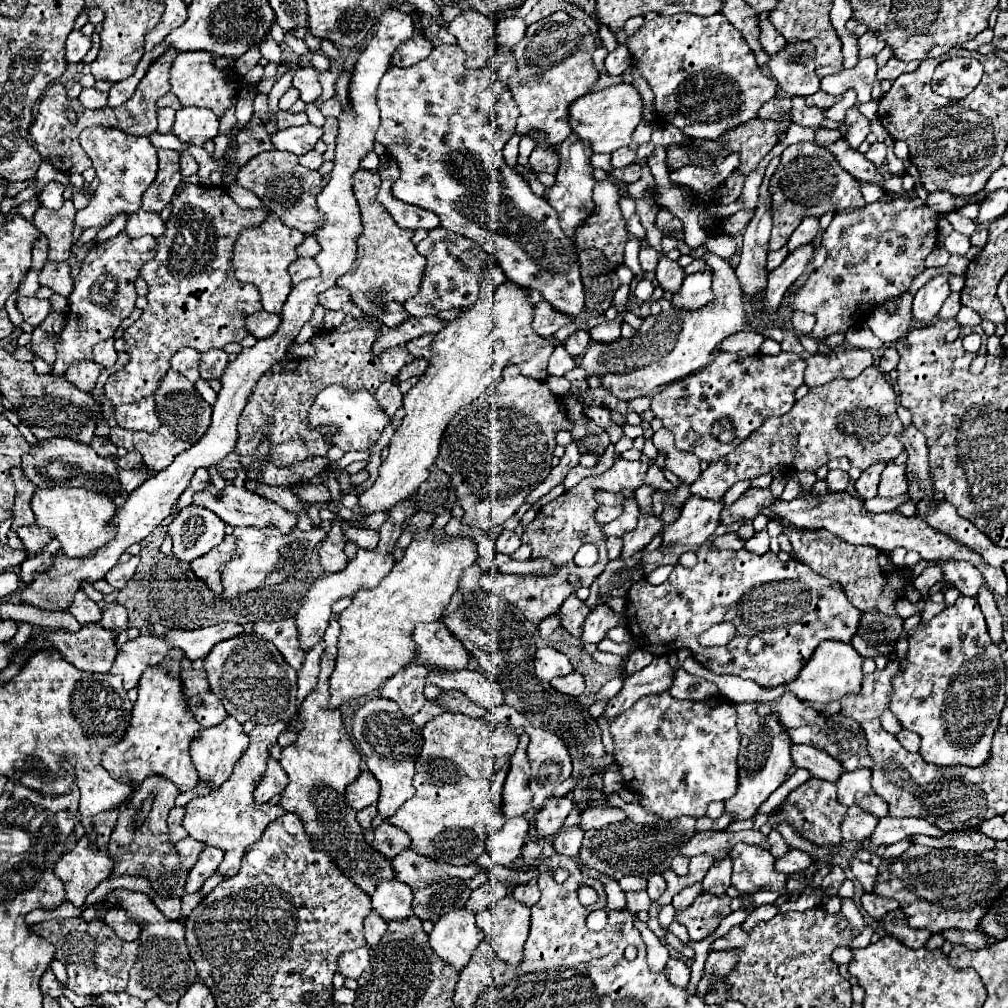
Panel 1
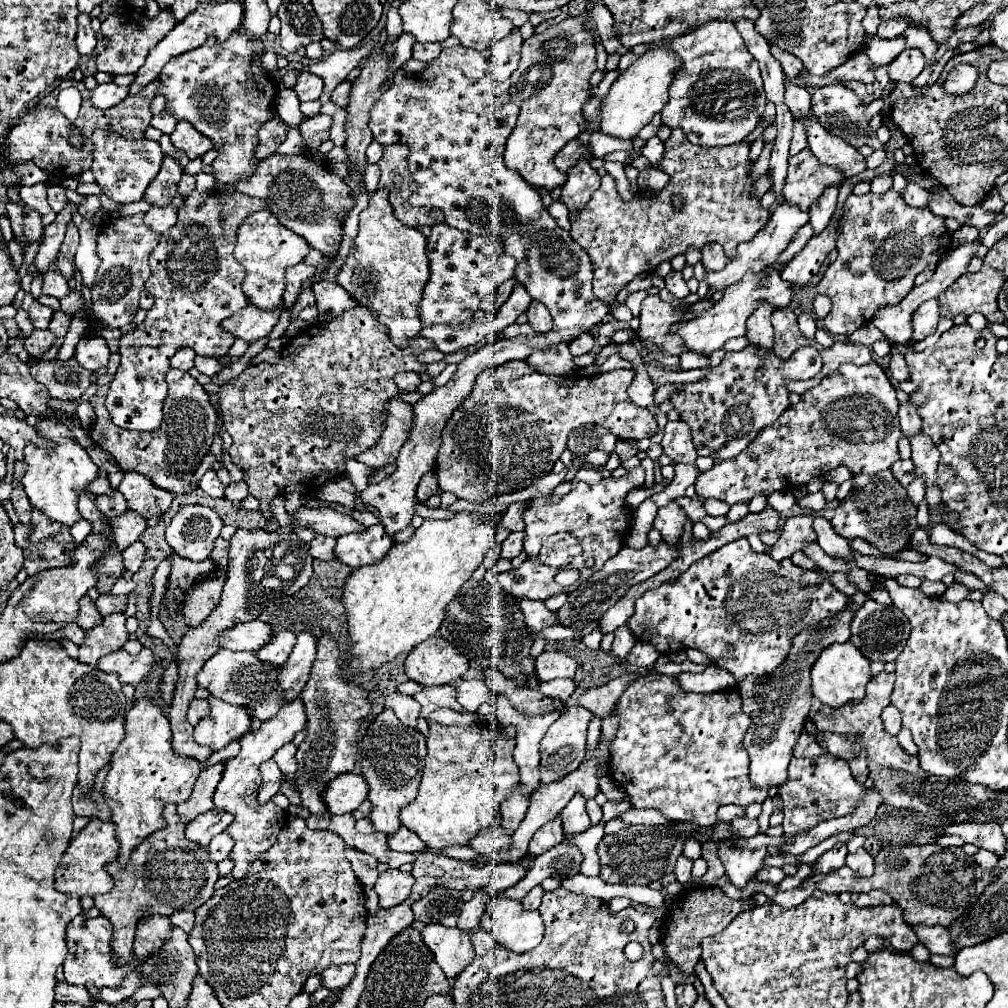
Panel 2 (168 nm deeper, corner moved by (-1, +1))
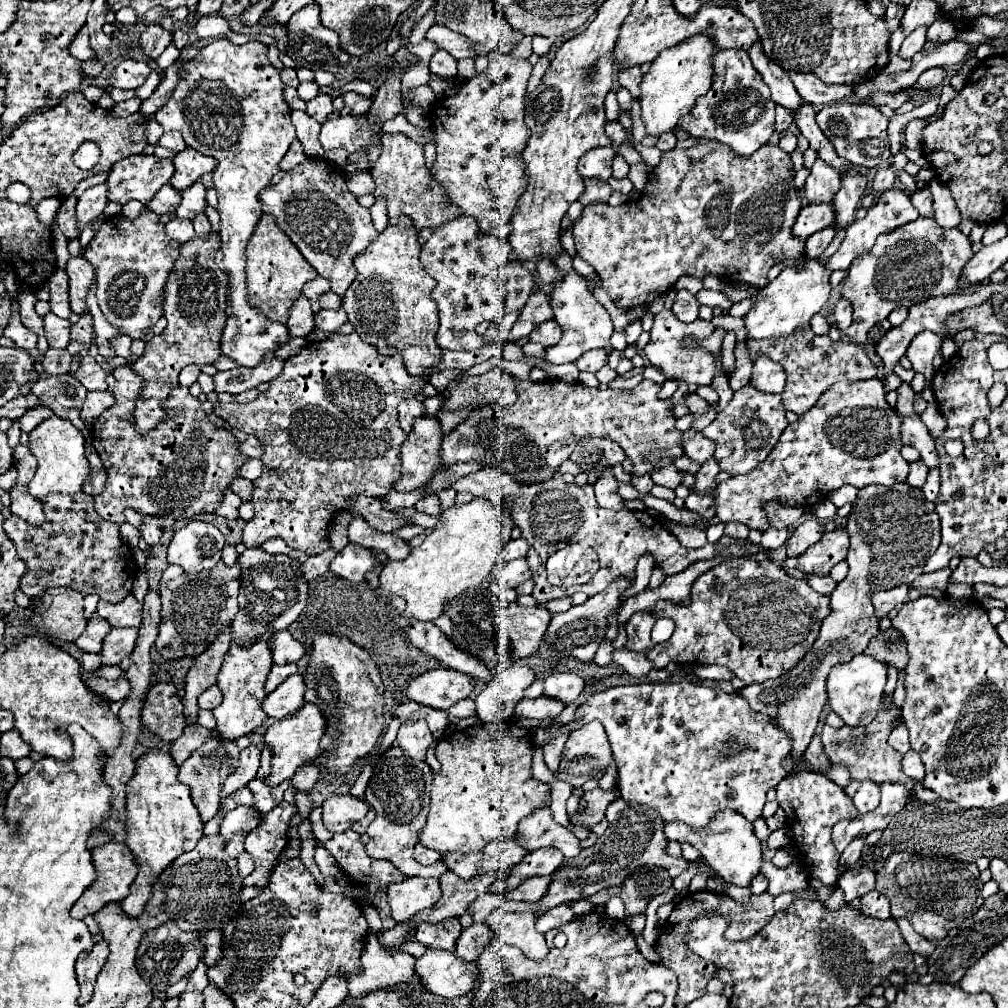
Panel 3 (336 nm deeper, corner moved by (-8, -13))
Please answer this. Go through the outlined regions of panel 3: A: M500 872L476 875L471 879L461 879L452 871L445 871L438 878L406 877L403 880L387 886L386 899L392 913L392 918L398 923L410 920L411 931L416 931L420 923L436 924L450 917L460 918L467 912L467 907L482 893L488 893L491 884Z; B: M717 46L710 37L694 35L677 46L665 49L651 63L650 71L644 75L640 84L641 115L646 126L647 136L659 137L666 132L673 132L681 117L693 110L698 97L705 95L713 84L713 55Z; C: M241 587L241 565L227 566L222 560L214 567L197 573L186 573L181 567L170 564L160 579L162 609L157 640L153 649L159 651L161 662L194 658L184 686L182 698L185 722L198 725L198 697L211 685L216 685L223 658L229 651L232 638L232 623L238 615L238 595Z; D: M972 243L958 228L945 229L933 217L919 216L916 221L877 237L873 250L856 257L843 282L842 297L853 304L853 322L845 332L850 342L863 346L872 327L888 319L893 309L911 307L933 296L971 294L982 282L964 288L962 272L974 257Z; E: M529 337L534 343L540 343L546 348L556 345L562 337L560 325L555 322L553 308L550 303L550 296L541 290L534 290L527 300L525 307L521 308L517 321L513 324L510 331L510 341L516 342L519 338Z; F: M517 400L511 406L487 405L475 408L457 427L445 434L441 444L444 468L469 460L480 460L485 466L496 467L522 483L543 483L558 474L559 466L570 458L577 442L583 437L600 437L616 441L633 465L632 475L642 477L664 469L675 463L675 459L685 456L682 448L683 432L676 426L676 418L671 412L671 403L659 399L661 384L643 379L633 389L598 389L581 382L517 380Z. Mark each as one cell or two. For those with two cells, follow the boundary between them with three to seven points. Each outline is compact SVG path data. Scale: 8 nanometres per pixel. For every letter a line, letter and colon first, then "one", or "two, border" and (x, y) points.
A: two, border (438, 877), (441, 890), (438, 901), (434, 905), (416, 913), (410, 920)
B: one
C: two, border (231, 628), (227, 627), (204, 651), (194, 658)
D: one
E: two, border (553, 318), (544, 320), (528, 336)
F: one

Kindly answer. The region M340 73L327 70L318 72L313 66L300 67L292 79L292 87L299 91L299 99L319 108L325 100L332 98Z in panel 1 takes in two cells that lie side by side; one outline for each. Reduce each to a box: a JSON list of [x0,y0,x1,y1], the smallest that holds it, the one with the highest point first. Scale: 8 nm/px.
[[292,66,321,103],[313,70,340,108]]

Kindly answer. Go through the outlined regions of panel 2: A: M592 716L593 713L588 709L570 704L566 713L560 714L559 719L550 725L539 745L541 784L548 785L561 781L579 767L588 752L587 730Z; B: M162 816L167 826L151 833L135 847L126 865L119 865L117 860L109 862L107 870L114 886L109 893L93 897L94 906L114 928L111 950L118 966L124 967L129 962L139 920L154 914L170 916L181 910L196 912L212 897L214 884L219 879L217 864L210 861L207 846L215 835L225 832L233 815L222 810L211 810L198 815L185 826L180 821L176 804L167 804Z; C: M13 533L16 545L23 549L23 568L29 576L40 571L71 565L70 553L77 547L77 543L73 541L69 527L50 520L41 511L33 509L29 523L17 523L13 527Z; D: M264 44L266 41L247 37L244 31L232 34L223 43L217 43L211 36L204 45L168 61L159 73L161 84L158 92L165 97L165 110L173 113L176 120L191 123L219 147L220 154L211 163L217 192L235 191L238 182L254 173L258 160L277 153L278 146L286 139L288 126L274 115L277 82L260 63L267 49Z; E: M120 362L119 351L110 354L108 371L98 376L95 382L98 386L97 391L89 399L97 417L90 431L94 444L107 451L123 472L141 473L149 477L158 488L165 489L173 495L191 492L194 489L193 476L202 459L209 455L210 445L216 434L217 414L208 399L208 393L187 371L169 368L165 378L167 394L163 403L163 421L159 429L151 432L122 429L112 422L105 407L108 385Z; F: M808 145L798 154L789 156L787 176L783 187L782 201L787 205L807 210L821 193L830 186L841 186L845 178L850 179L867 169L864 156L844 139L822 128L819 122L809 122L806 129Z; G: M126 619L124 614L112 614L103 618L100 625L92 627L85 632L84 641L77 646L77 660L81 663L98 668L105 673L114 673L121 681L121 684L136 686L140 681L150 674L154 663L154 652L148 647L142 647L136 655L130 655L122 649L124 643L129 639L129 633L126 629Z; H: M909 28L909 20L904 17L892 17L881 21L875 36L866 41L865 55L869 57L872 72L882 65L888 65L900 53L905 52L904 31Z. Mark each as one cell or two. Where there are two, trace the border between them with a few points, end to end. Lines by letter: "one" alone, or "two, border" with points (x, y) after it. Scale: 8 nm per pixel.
A: one
B: two, border (185, 826), (184, 835), (194, 843), (206, 847)
C: one
D: two, border (274, 117), (269, 118), (257, 131), (257, 144), (253, 150), (253, 155), (259, 159)
E: one
F: two, border (807, 148), (822, 162), (837, 168), (845, 177)
G: two, border (121, 649), (102, 656), (97, 663), (98, 667)
H: two, border (902, 34), (899, 33), (889, 38), (875, 36)

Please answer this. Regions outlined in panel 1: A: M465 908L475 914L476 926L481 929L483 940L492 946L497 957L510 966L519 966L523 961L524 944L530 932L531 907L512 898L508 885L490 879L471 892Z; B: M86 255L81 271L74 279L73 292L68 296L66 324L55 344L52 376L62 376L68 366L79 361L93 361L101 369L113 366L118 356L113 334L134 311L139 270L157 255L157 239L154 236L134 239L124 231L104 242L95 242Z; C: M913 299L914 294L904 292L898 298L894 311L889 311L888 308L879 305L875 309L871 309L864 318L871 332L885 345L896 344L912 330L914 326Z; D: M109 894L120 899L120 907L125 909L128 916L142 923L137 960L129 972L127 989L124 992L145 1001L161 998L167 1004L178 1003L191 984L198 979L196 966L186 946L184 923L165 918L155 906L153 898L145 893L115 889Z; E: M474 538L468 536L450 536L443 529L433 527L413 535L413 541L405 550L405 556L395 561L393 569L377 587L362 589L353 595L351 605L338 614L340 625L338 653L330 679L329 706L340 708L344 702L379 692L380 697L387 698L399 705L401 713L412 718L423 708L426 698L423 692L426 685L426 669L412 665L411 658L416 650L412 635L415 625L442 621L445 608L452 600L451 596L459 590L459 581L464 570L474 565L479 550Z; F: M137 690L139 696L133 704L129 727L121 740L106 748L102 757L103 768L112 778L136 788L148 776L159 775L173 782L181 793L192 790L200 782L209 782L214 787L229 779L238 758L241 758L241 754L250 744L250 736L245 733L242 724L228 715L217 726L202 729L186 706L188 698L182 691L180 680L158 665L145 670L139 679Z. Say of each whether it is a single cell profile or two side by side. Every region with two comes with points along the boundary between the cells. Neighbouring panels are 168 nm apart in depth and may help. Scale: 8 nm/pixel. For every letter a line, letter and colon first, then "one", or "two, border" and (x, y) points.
A: two, border (509, 892), (492, 903), (475, 915)
B: two, border (112, 337), (99, 341), (92, 348), (92, 360)
C: one
D: one
E: two, border (410, 663), (392, 675), (381, 686), (379, 691)
F: two, border (202, 729), (189, 745), (190, 758), (200, 781)

